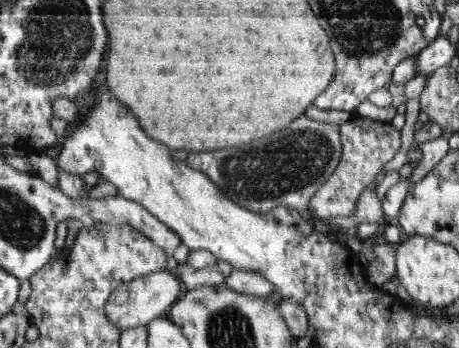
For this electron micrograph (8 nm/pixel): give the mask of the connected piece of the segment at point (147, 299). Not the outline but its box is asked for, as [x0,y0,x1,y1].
[106,269,185,331]

